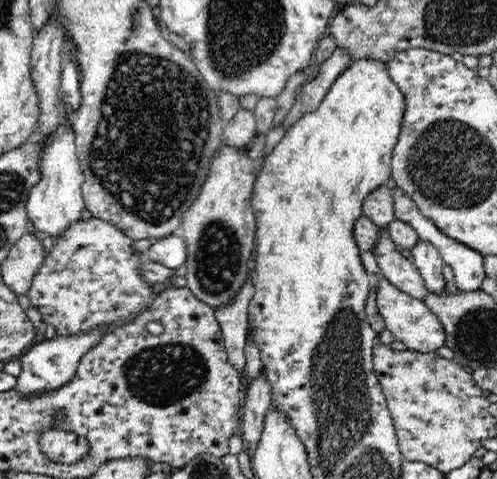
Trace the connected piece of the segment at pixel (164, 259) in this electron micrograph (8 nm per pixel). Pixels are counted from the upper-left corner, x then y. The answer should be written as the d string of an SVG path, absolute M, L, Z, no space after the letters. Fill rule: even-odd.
M168 234L148 246L145 256L170 269L183 269L187 261L187 246L182 236Z

